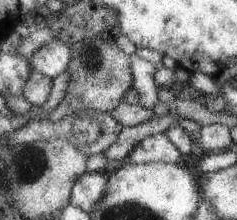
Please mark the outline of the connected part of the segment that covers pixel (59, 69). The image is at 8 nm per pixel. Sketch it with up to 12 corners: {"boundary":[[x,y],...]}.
{"boundary":[[54,39],[30,59],[32,72],[55,80],[69,69],[71,46]]}

